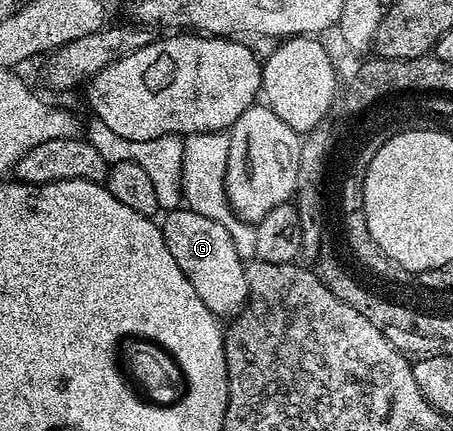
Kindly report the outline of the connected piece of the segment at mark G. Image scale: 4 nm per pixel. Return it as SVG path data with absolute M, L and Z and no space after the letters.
M179 207L169 210L161 220L161 231L163 240L166 241L166 247L174 256L179 269L185 273L186 279L190 281L190 285L194 286L194 291L198 297L202 298L203 303L208 309L214 312L217 317L234 317L243 310L248 301L250 285L247 277L247 266L240 255L241 250L237 247L236 242L230 237L229 231L224 225L219 225L210 217L205 217L200 213L194 213L187 207Z

